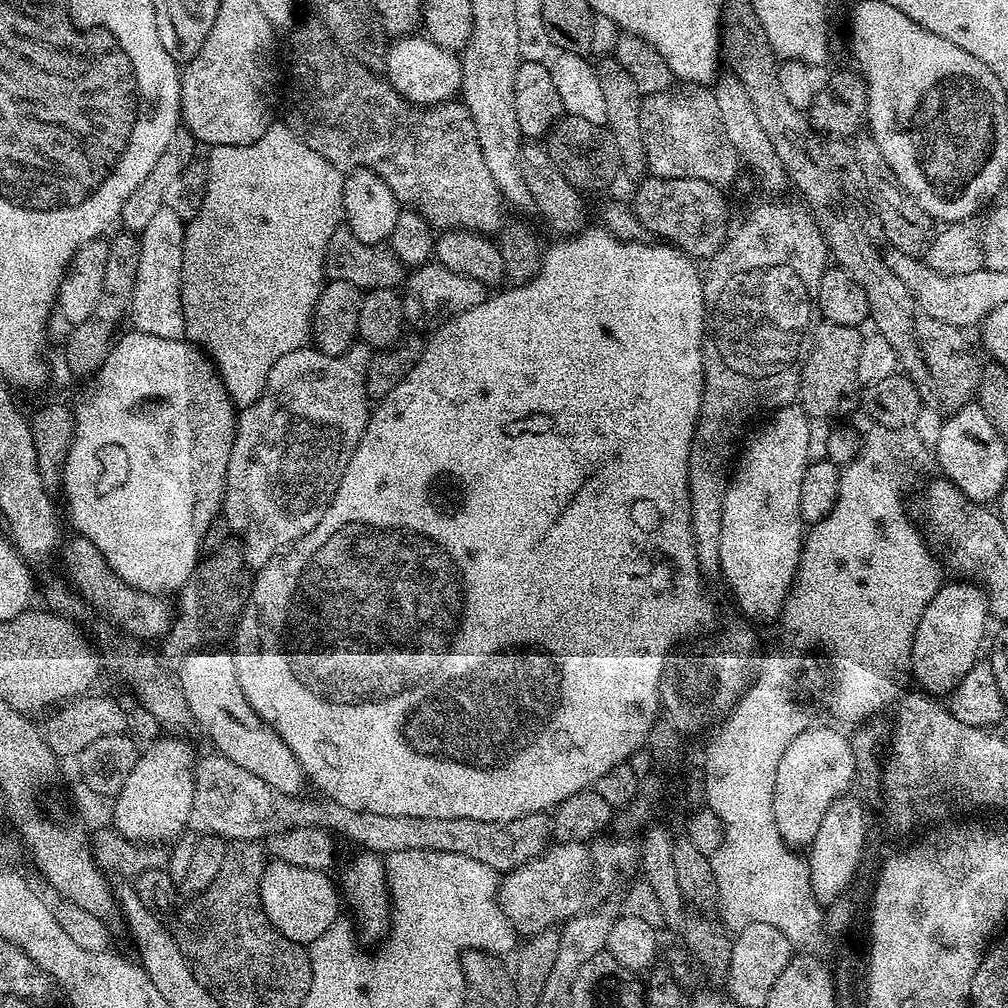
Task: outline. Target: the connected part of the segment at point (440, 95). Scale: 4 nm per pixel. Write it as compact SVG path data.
M413 34L395 41L386 52L386 79L403 100L417 106L443 104L460 92L461 57L447 52L427 35Z

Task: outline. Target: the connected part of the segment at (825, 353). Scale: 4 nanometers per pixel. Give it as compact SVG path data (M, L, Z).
M820 322L813 327L812 340L804 354L800 371L799 407L816 422L836 422L839 416L848 416L858 408L858 353L862 350L864 336L860 328L838 326Z

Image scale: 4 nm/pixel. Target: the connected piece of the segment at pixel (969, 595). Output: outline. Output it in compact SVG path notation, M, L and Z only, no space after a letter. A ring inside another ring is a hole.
M941 583L930 606L926 606L922 622L918 622L918 630L914 634L910 672L921 684L917 685L932 694L951 693L978 662L979 656L976 655L980 652L984 623L990 620L990 613L985 593L975 583L964 583L968 584Z

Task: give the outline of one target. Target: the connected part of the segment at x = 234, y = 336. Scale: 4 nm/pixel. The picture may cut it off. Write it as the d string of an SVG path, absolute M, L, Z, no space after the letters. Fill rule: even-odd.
M283 122L269 124L266 134L262 134L262 138L258 138L252 144L235 144L234 146L217 144L209 152L212 153L206 157L208 181L206 182L206 194L202 198L202 210L198 210L193 220L187 221L184 230L182 282L180 283L184 336L193 345L199 346L207 353L218 373L220 383L224 385L224 391L228 393L233 405L243 410L249 408L264 393L264 387L268 384L268 375L274 362L278 362L278 358L286 358L286 354L305 347L309 343L312 335L312 311L326 283L324 255L334 230L341 227L344 218L344 203L342 202L344 176L341 169L333 166L326 158L322 158L322 154L310 150L310 146L303 144Z

